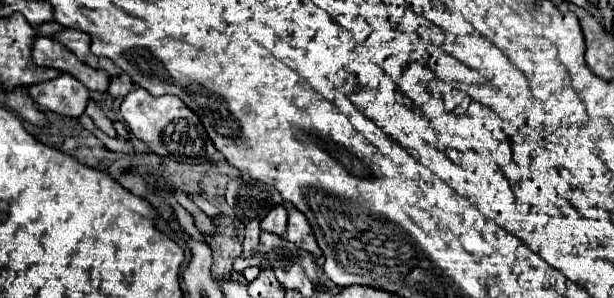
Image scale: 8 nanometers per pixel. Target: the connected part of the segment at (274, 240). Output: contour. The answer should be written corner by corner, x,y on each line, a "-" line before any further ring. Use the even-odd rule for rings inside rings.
262,232
260,234
260,246
258,252
254,254
254,258
244,260
244,258
236,258
234,262
234,270
242,272
248,266
260,266
260,268
278,268
280,264
300,264
304,268
304,272
308,274
308,278
312,282
318,282
320,276
320,266
316,264
316,256
310,252
304,252
302,248
298,248
296,244
288,242
282,236
270,234
270,232

